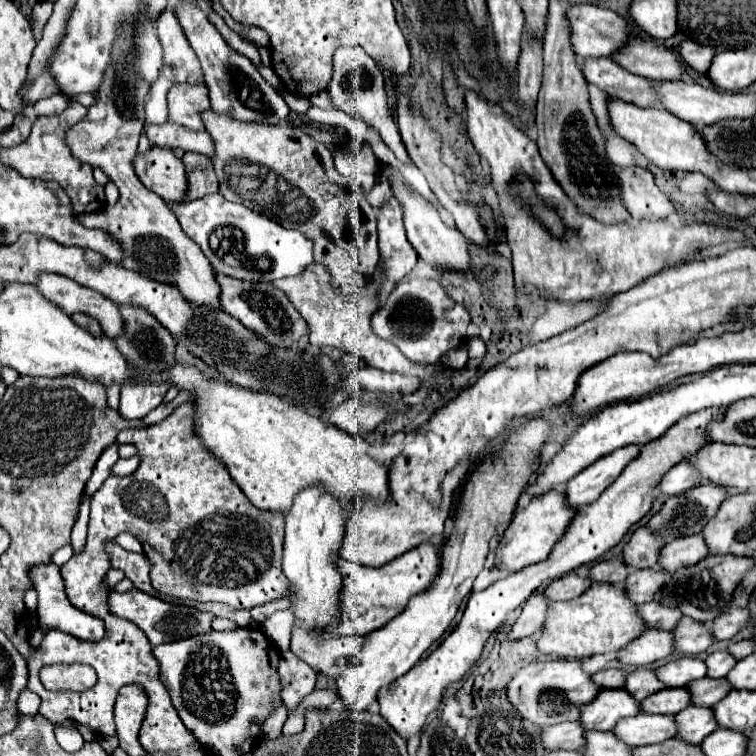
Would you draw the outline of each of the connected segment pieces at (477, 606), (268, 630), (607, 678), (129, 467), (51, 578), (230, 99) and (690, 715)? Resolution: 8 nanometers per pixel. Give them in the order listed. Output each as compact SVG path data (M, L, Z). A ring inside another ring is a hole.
M713 407L713 409L701 409L697 413L691 413L689 417L683 417L681 421L677 421L677 425L673 425L673 429L665 431L663 437L641 447L641 455L637 457L637 461L631 461L623 469L621 477L613 485L609 485L609 489L605 489L597 501L593 501L577 511L575 521L571 521L565 537L555 545L555 549L547 561L535 563L531 567L523 567L521 571L495 581L485 591L471 593L471 597L467 601L467 609L465 609L459 625L451 631L451 635L447 635L443 639L443 643L425 661L419 663L419 667L413 667L409 673L399 677L393 685L387 685L385 689L381 689L381 693L379 693L381 717L405 741L419 735L429 713L433 713L439 707L443 691L451 683L459 681L473 667L473 663L481 655L483 643L507 619L509 611L513 611L521 603L525 603L527 597L533 591L537 591L541 585L545 585L547 581L559 579L585 563L597 561L605 551L615 547L621 541L621 537L629 531L629 527L639 523L649 513L649 509L653 507L653 501L659 493L661 479L677 463L691 457L701 447L709 445L711 439L707 435L707 427L713 421L721 421L723 417L725 417L725 407Z
M277 611L271 617L267 617L261 623L261 631L279 647L279 649L289 649L289 637L291 637L291 627L293 627L293 613L291 611Z
M605 669L593 675L593 681L605 689L619 689L625 685L627 673L623 669Z
M129 457L129 459L119 459L113 467L111 467L111 475L117 475L117 477L127 477L131 475L139 465L139 457Z
M49 563L45 567L35 567L29 577L33 579L33 587L37 589L39 593L39 609L37 609L37 617L39 617L39 625L37 629L33 631L31 635L31 645L33 647L39 647L43 637L45 637L45 631L51 631L51 629L59 629L59 631L65 631L77 639L83 639L83 641L101 641L103 639L103 621L93 617L93 615L87 615L87 613L81 613L79 609L75 609L73 605L69 605L69 599L65 595L65 589L63 589L63 577L61 577L61 569L55 565L55 563Z
M183 1L179 9L179 21L181 27L197 53L201 61L201 69L205 75L205 83L209 87L211 97L211 109L219 115L229 115L243 123L267 123L267 125L279 125L285 123L289 117L289 107L283 101L281 93L273 89L259 73L259 69L243 55L233 51L227 41L221 37L221 33L213 27L213 23L207 19L207 15L201 11L199 5L193 5L193 1Z
M693 705L693 707L677 713L675 721L677 721L677 725L681 725L681 733L677 733L677 737L681 737L683 741L689 741L689 743L695 743L695 745L699 745L709 733L719 729L719 723L713 717L711 707Z

